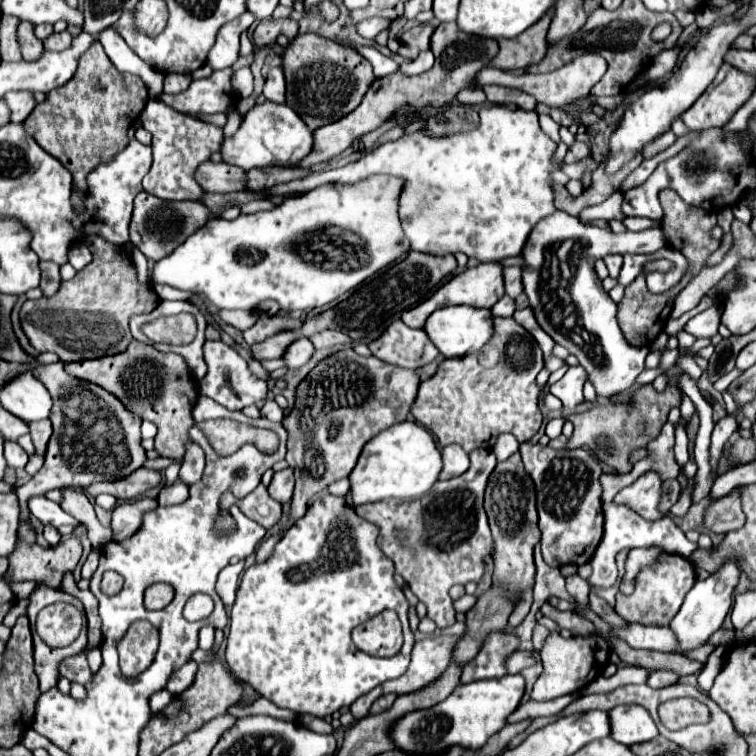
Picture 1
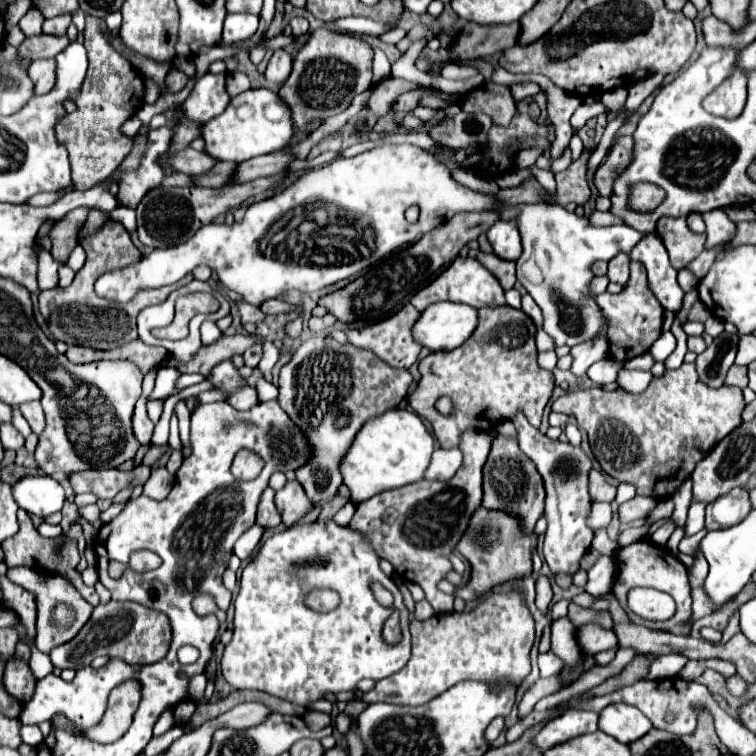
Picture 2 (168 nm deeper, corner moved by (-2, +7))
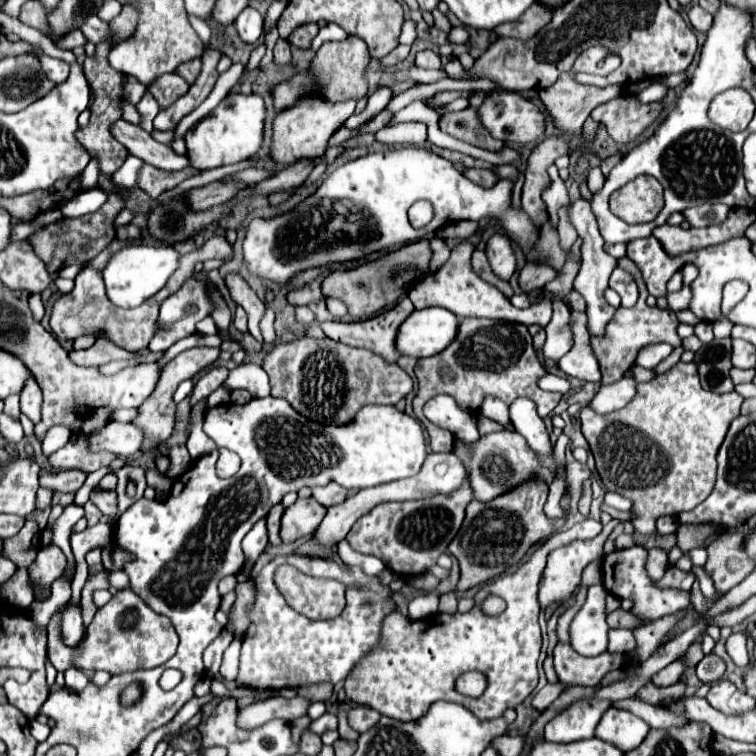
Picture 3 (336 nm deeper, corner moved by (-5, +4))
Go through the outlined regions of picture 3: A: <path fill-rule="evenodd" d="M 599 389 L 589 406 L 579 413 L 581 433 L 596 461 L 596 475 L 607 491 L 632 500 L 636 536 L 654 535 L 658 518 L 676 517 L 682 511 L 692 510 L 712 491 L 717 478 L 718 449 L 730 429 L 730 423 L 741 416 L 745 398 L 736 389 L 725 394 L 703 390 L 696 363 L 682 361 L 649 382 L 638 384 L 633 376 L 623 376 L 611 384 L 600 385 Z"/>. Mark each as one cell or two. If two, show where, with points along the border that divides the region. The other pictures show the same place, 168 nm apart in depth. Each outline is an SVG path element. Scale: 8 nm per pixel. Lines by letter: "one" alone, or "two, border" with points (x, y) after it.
A: two, border (638, 384), (632, 399), (618, 409), (609, 412), (599, 412), (588, 407)

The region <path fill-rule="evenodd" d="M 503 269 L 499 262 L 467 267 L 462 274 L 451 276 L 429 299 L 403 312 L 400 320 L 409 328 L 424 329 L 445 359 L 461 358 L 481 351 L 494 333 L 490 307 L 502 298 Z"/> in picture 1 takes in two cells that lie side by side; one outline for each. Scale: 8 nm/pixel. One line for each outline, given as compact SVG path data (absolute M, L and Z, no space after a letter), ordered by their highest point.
M499 262L479 263L478 266L473 266L473 268L467 267L462 274L451 276L450 280L438 288L429 299L424 300L421 304L403 312L402 316L400 316L400 320L409 328L424 329L424 324L427 321L427 318L431 316L431 313L443 307L467 305L475 308L490 309L490 307L494 306L503 295L503 269L504 266Z
M453 305L435 310L427 318L424 330L445 359L461 358L481 351L494 333L490 309L467 305Z

